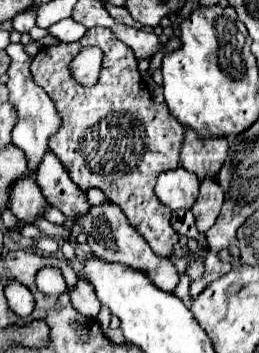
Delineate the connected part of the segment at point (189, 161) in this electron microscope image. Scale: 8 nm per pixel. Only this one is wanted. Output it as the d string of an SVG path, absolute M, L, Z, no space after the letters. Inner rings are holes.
M184 127L184 143L180 151L180 165L192 173L196 173L200 179L210 175L216 177L216 171L220 171L228 151L226 137L220 139L200 139L200 135Z

